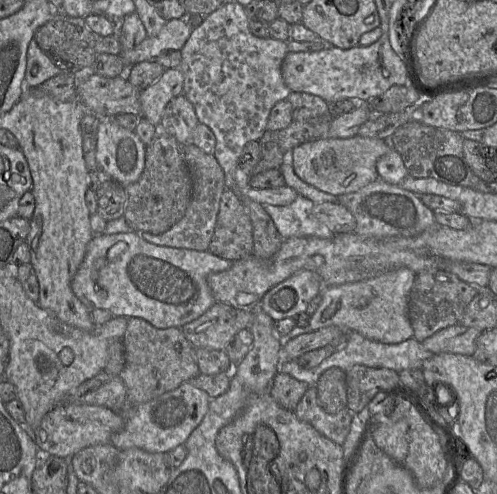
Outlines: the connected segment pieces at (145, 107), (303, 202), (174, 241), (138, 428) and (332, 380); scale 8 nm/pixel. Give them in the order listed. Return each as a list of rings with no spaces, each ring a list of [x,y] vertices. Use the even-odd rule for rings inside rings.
[[[180,68],[165,69],[154,83],[140,91],[141,116],[158,127],[165,106],[182,93],[183,73]]]
[[[302,195],[287,206],[262,205],[283,240],[292,237],[331,238],[334,235],[314,216],[315,203]]]
[[[193,144],[182,145],[182,154],[192,181],[191,199],[183,217],[162,234],[142,232],[140,236],[158,246],[206,251],[214,234],[221,195],[226,190],[225,175],[213,155],[205,153]]]
[[[193,381],[182,383],[178,388],[137,406],[122,411],[124,426],[113,434],[110,443],[117,449],[139,448],[150,453],[166,453],[184,445],[191,433],[202,422],[210,406],[209,395],[197,388]]]
[[[339,368],[325,370],[315,384],[317,402],[329,414],[336,414],[347,406],[345,371]]]

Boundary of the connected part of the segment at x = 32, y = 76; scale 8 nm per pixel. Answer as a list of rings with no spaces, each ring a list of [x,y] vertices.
[[[33,38],[27,50],[25,87],[36,88],[61,72],[62,70],[53,64]]]

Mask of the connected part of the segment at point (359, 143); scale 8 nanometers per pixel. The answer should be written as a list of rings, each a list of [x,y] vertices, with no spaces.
[[[355,135],[350,138],[320,138],[302,143],[291,151],[296,175],[320,191],[340,196],[356,192],[378,179],[377,160],[391,150],[389,140]]]

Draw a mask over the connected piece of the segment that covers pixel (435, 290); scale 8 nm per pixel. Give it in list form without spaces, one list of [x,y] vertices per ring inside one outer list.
[[[446,270],[416,274],[408,298],[408,318],[414,331],[413,338],[422,343],[439,330],[459,323],[466,307],[478,293],[477,287]]]

